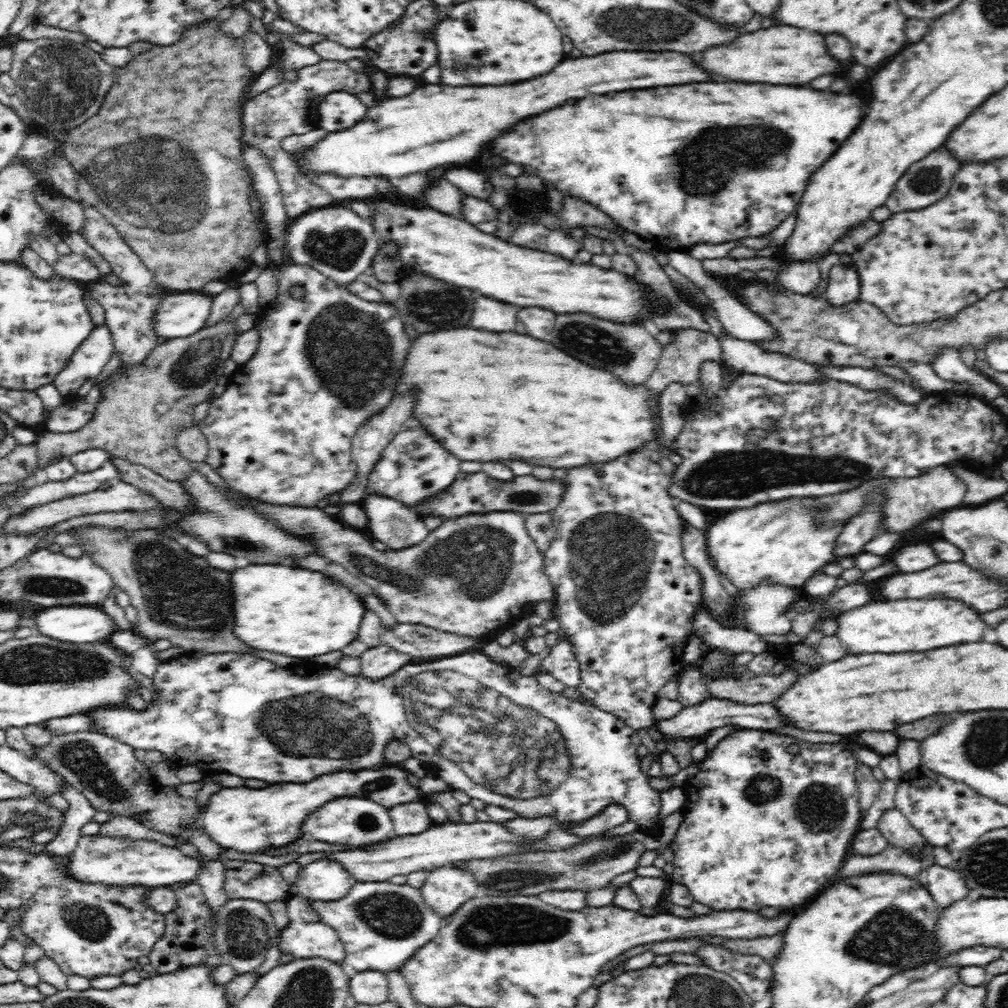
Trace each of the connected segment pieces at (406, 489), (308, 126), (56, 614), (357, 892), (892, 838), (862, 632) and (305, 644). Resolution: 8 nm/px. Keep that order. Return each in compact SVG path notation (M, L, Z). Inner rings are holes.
M406 428L396 434L386 446L382 458L368 476L365 493L380 493L403 502L408 507L418 508L424 502L432 502L444 490L456 482L460 474L460 460L448 454L440 444L426 436L420 428Z
M321 60L316 64L296 69L296 79L283 79L268 90L251 96L243 104L243 147L252 147L268 161L283 194L284 206L291 220L300 218L316 208L326 208L337 202L332 194L322 190L312 182L294 156L283 148L283 143L290 136L303 136L321 127L319 105L325 96L334 91L346 91L358 96L373 92L373 72L367 69L356 72L345 62Z
M73 605L43 608L34 630L52 640L88 644L106 641L117 628L101 606Z
M357 882L346 898L334 902L310 900L318 916L338 931L346 949L345 961L362 972L399 971L414 954L432 942L443 926L444 919L424 901L420 890L406 883Z
M895 806L889 808L880 815L877 829L883 834L888 843L906 849L912 849L914 853L923 845L925 838L910 824L910 821Z
M952 599L873 601L838 614L835 621L838 625L835 637L842 643L846 656L929 652L978 642L986 628L976 610Z
M246 566L230 574L234 634L244 644L292 658L313 658L342 650L358 634L365 604L336 580L288 566Z

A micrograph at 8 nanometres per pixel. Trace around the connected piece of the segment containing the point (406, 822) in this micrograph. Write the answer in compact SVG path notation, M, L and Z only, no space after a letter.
M416 800L391 807L389 815L398 836L420 834L434 825L428 813L427 800Z

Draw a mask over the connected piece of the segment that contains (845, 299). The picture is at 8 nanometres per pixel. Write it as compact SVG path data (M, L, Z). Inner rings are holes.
M834 265L830 268L828 278L828 287L822 296L832 306L844 306L858 300L860 279L854 268Z

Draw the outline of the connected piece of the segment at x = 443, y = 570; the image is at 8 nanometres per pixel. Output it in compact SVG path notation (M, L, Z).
M256 499L254 505L264 517L274 516L282 526L304 532L316 532L320 538L318 554L336 561L358 575L371 588L379 592L382 602L392 612L396 621L407 624L422 624L443 632L454 632L459 636L478 637L482 641L497 635L506 628L512 628L523 616L528 605L548 600L556 596L544 570L544 556L540 555L534 540L525 525L526 516L512 511L488 511L487 513L465 514L454 518L444 518L442 524L431 530L429 535L404 550L378 551L372 542L354 528L342 528L341 520L332 520L320 507L280 506Z

